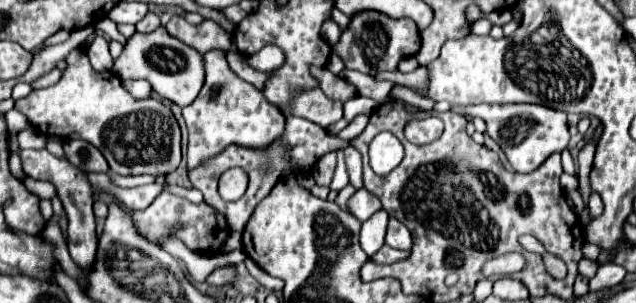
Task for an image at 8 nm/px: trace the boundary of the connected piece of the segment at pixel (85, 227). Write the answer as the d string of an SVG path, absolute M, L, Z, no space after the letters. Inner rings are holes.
M23 149L19 153L21 157L21 165L27 177L33 179L45 179L51 181L57 187L57 197L63 201L65 211L69 215L69 239L67 239L67 247L71 253L71 259L83 269L91 269L91 265L95 265L95 253L97 253L97 233L95 233L95 215L93 215L93 191L89 181L85 179L85 173L75 169L67 159L57 159L53 157L47 149L35 151L35 149Z

